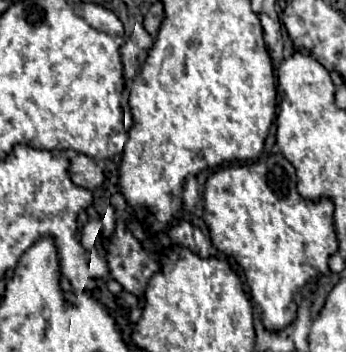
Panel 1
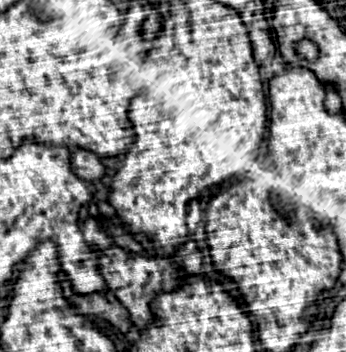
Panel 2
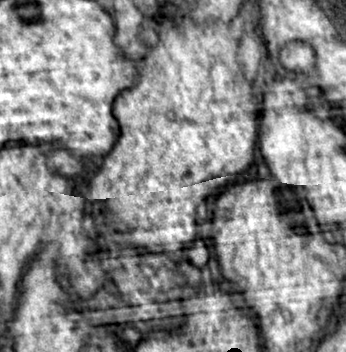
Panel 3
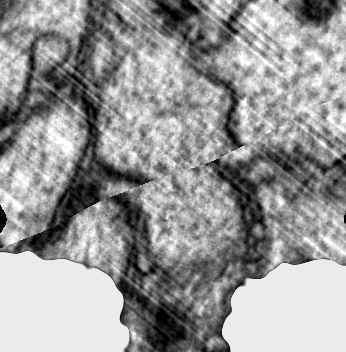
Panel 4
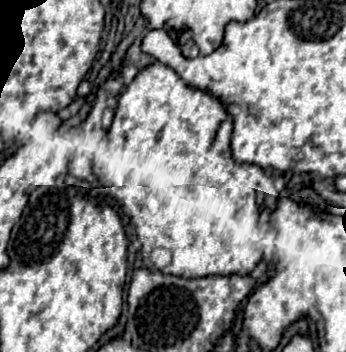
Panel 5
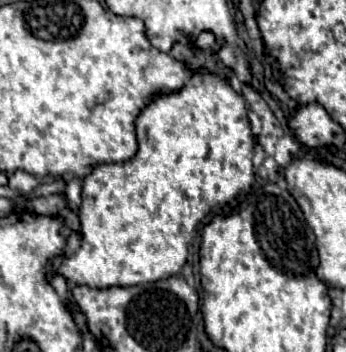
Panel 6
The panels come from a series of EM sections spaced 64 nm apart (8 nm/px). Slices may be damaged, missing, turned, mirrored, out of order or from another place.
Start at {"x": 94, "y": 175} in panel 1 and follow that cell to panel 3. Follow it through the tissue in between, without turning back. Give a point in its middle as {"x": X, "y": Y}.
{"x": 60, "y": 161}

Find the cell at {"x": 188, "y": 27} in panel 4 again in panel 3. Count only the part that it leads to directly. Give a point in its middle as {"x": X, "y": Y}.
{"x": 150, "y": 35}

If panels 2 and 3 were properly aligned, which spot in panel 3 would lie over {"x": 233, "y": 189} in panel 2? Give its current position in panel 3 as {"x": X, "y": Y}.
{"x": 240, "y": 185}

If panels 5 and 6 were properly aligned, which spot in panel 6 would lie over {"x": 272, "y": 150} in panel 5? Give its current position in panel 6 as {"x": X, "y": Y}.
{"x": 93, "y": 146}

